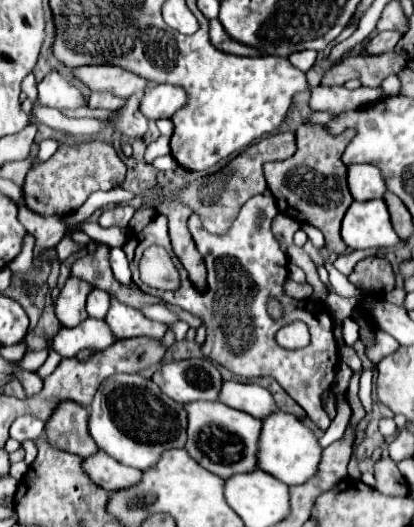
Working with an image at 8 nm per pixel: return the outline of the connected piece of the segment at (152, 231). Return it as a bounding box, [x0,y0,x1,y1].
[122,195,336,429]

